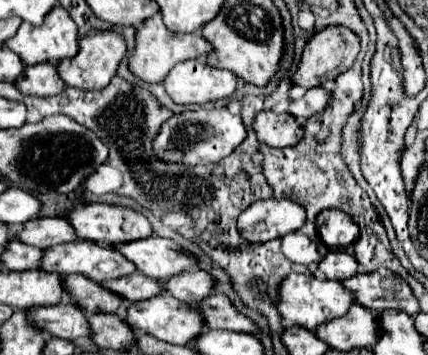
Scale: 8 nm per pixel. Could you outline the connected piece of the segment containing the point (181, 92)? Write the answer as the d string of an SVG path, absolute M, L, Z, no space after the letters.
M201 59L177 63L163 81L175 103L201 105L233 95L237 75L227 69L217 69Z

